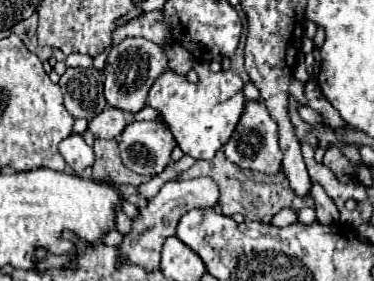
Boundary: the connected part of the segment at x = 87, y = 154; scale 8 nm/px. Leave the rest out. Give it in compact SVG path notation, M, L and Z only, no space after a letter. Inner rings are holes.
M72 134L68 138L64 138L58 144L58 150L62 154L62 158L66 160L66 164L80 176L84 172L88 172L88 168L94 164L94 152L92 148L84 142L82 136Z

